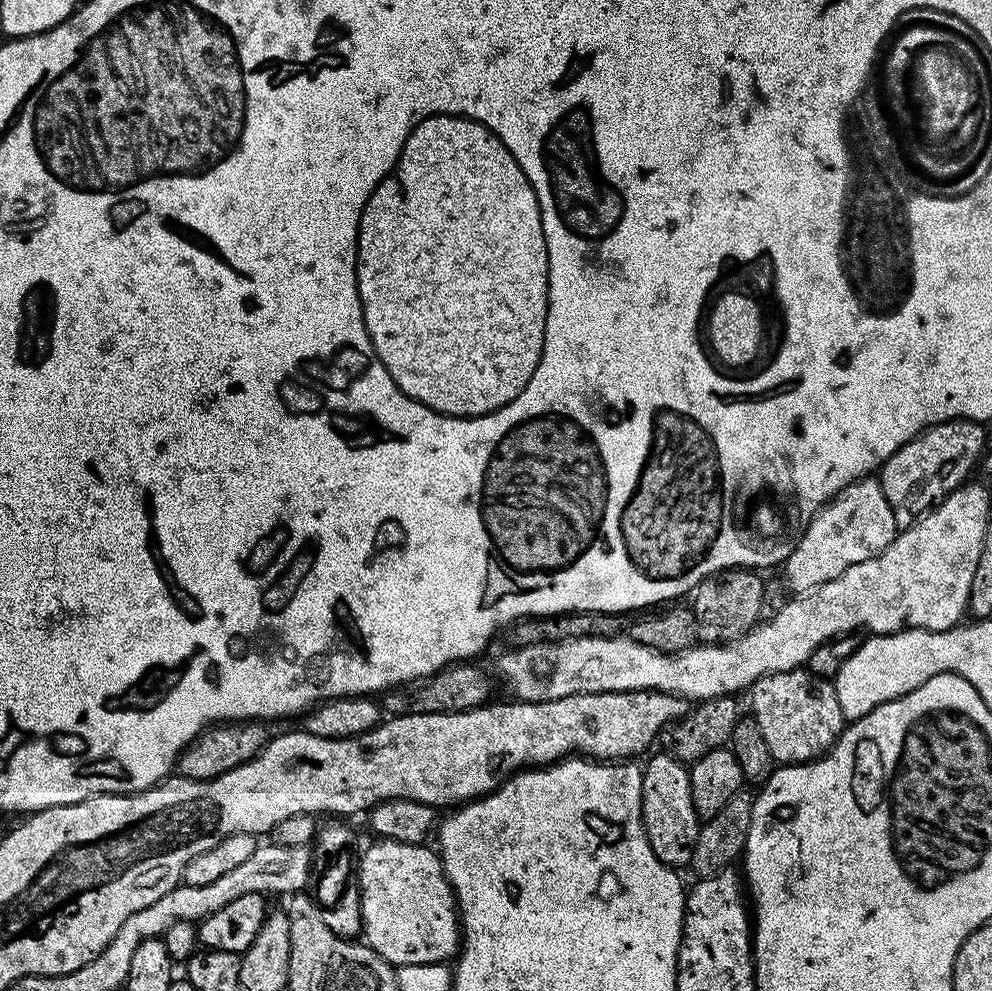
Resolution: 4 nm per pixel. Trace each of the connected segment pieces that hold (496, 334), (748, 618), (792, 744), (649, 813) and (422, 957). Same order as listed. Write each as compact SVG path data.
M427 116L406 138L396 167L370 194L362 210L356 243L356 285L370 342L390 378L410 398L445 416L485 416L518 398L530 382L544 349L548 317L548 251L536 192L510 150L485 124L466 116Z
M725 568L696 585L690 607L700 623L697 641L705 644L735 642L741 636L747 636L760 623L760 611L764 608L764 584L760 576L759 571L750 568Z
M799 667L789 672L769 672L753 684L756 685L752 688L750 716L758 722L758 730L762 730L762 738L766 738L766 746L770 746L770 754L777 765L807 764L823 756L846 727L842 706L838 706L836 685L831 679L821 678Z
M667 750L651 756L647 757L648 765L643 765L640 774L640 817L644 823L644 833L656 857L669 868L680 870L683 864L684 867L691 865L702 823L696 815L694 798L690 794L690 768Z
M387 838L377 839L377 844L372 844L364 852L364 857L360 860L360 876L358 883L361 902L361 926L362 940L368 947L384 959L387 964L393 966L403 966L405 964L442 964L451 961L459 953L462 947L462 921L456 902L456 894L452 890L452 884L444 875L444 866L440 862L440 857L435 851L432 852L424 844L406 844L402 841Z

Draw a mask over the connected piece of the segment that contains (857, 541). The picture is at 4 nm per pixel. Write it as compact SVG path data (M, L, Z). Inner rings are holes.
M871 476L856 480L812 516L811 522L804 528L803 534L796 541L794 550L784 563L790 592L803 594L811 592L825 582L835 581L842 571L848 570L850 566L880 554L893 541L897 531L893 511L890 510L889 503L886 502L885 495L882 494L879 479Z

